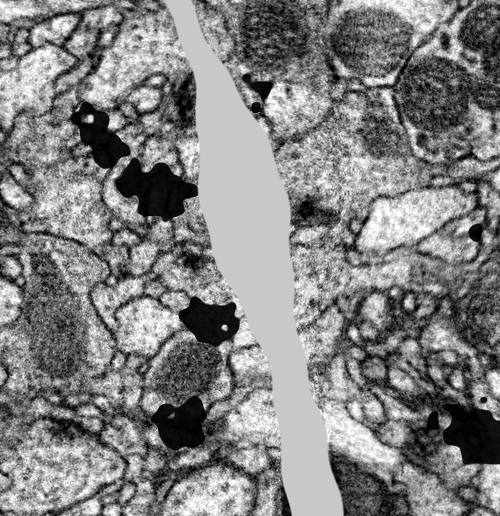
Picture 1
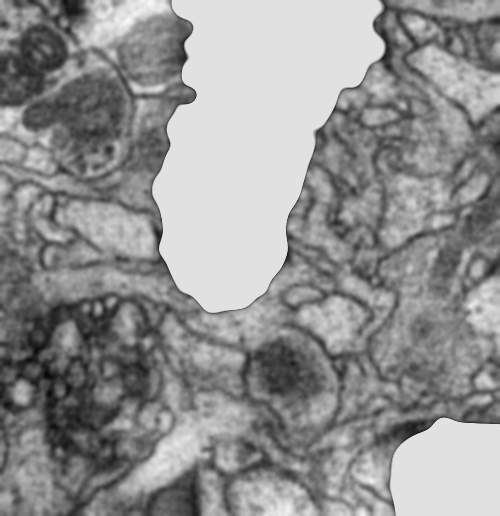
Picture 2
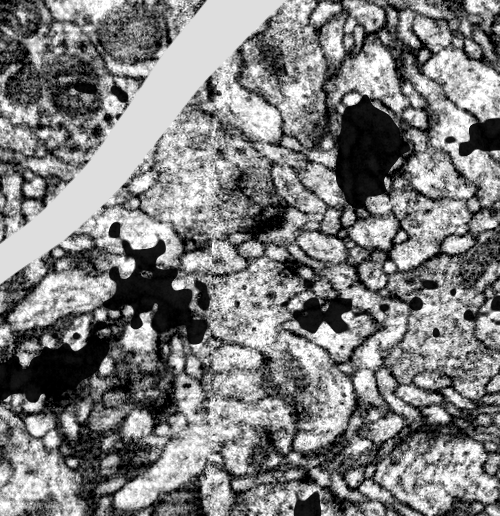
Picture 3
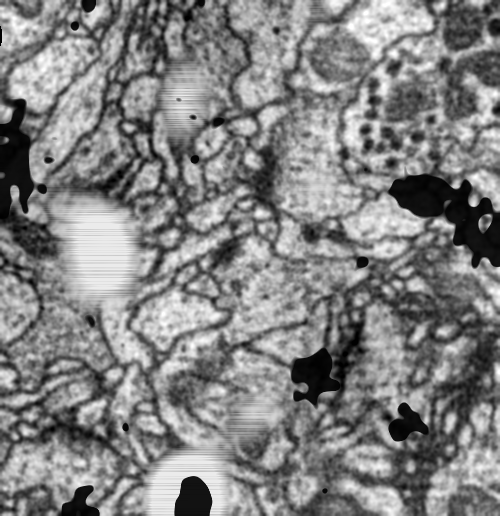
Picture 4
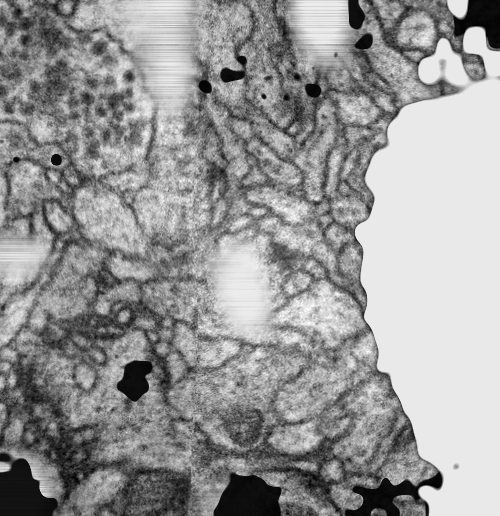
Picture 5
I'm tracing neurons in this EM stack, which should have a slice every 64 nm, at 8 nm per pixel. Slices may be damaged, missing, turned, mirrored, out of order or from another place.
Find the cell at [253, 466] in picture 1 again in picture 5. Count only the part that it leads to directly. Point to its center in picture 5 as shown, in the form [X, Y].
[225, 400]

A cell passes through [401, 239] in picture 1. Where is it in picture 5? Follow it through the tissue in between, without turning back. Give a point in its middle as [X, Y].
[106, 217]

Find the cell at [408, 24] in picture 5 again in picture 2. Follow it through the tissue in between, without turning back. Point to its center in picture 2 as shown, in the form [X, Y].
[421, 29]

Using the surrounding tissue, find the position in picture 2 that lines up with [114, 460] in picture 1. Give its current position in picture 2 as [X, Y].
[361, 463]

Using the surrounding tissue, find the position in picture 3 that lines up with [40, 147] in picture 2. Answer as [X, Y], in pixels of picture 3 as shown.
[26, 125]

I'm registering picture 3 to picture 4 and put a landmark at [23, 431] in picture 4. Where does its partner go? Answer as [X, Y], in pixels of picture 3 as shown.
[473, 434]

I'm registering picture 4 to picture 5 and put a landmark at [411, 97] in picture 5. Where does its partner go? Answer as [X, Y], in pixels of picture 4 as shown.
[97, 83]

